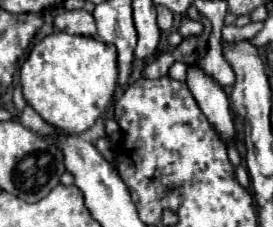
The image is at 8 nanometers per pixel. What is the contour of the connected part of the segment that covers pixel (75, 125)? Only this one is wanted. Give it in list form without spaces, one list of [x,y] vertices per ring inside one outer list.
[[[52,33],[32,47],[20,71],[20,83],[24,99],[46,123],[78,135],[92,127],[114,99],[118,85],[116,47],[86,35]]]

